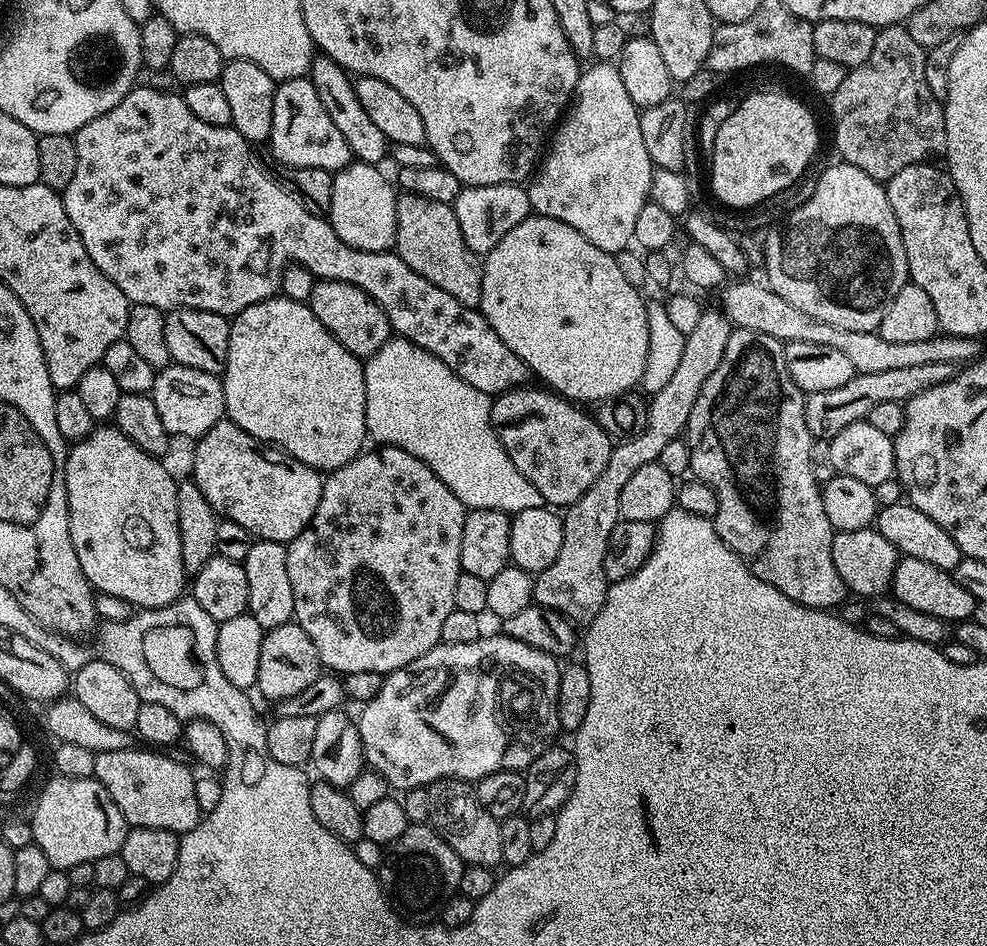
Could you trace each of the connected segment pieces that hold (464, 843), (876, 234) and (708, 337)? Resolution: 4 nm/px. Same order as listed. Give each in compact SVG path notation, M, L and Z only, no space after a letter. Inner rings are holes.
M440 780L429 787L430 824L445 842L458 854L465 865L495 869L502 861L502 834L500 820L491 816L480 804L475 791L461 780Z
M843 162L835 163L830 165L824 173L822 171L819 173L814 194L810 194L807 202L798 210L791 212L779 227L772 230L777 230L777 232L769 231L765 235L762 268L763 271L768 271L768 277L766 277L768 287L773 288L778 294L782 294L782 298L786 298L786 302L798 306L798 310L803 310L804 313L810 314L813 318L818 318L818 322L830 322L830 326L838 326L842 330L874 332L879 329L882 314L886 314L894 294L898 294L898 290L902 290L902 286L909 283L906 250L902 246L902 230L898 230L898 218L894 218L894 210L890 210L887 187L881 181L870 178L870 174L866 174L866 170L858 170L858 166L850 166Z
M719 307L704 308L702 318L698 318L698 326L694 326L694 330L684 337L678 370L674 370L666 386L651 393L652 401L646 404L642 430L621 439L624 441L621 444L619 441L613 447L610 462L606 470L598 474L594 486L590 486L582 498L567 505L562 516L562 550L558 550L558 558L554 558L554 562L550 562L550 566L546 566L546 570L535 577L532 598L541 608L562 614L576 626L591 624L598 610L602 610L610 587L610 581L604 573L606 546L610 542L610 530L614 530L614 526L621 520L618 497L638 466L657 463L663 448L677 440L687 429L690 410L694 410L694 402L698 402L698 394L702 394L706 378L718 370L718 362L722 362L722 354L726 354L726 342L730 342L733 327Z

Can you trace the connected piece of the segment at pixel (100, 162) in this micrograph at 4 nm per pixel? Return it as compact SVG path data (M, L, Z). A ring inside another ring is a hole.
M133 87L132 91L126 94L126 98L122 98L122 102L118 102L118 106L114 106L106 114L94 118L94 122L86 122L86 126L82 126L76 131L74 139L77 146L77 165L74 178L62 192L66 214L70 218L74 230L78 230L82 246L86 246L86 254L90 254L94 266L98 266L98 270L102 270L102 274L106 274L106 278L110 278L110 282L114 282L114 286L118 286L118 290L122 290L122 294L129 302L158 306L165 310L174 308L210 310L220 316L231 318L237 316L242 310L246 310L246 306L277 295L281 291L280 280L283 278L284 269L288 265L300 265L305 267L316 280L350 282L354 286L358 286L358 290L370 294L370 298L374 298L374 302L378 302L378 306L382 306L393 333L399 339L414 342L414 346L422 346L422 350L426 350L442 362L446 362L446 366L450 366L450 370L454 370L454 374L458 374L466 382L470 382L470 386L474 386L474 390L482 390L487 396L495 398L502 392L510 391L511 388L519 388L529 383L530 373L528 367L522 362L522 358L518 358L518 354L514 354L514 350L510 350L510 346L506 346L506 342L502 342L502 338L498 338L498 334L481 312L462 306L462 302L458 302L458 298L450 298L450 294L446 294L446 290L438 290L438 286L434 286L434 282L426 282L426 278L422 278L422 274L414 274L414 270L410 270L410 266L406 266L406 262L402 262L402 258L396 255L395 251L371 252L370 250L358 250L354 246L346 246L346 242L342 242L342 238L338 238L338 234L334 234L332 225L325 217L310 214L310 210L306 210L302 206L302 202L298 202L298 198L294 198L286 190L282 190L282 186L277 184L265 169L264 173L252 161L253 149L248 141L242 138L242 134L238 134L236 128L204 122L190 110L183 95L176 94L175 96L172 92L159 92L156 88L140 87Z

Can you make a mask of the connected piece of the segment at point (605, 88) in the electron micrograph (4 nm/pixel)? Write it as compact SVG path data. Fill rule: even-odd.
M596 62L593 65L593 68L585 67L580 73L574 99L562 122L557 123L551 133L546 155L534 179L527 185L528 197L535 215L566 222L566 226L574 226L582 238L594 242L598 250L620 254L627 244L633 243L638 214L642 206L649 203L648 191L654 167L642 142L640 112L630 94L626 94L619 67L612 62Z

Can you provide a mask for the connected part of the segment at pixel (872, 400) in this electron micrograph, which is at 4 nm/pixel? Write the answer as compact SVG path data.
M926 362L919 366L902 366L895 370L886 370L882 374L855 373L846 386L838 386L834 390L811 392L805 397L804 409L806 422L815 439L831 440L834 434L846 430L850 422L867 420L870 410L881 402L898 402L904 404L910 398L922 394L922 390L930 390L930 386L938 386L946 382L958 371L957 365L946 362Z

